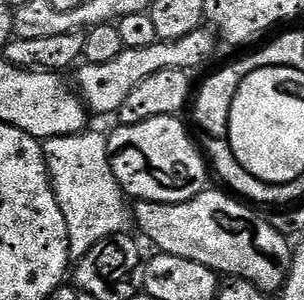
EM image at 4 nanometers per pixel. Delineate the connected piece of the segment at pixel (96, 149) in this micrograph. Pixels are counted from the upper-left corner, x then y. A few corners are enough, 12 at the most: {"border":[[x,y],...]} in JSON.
{"border":[[105,134],[42,141],[68,259],[131,220]]}

